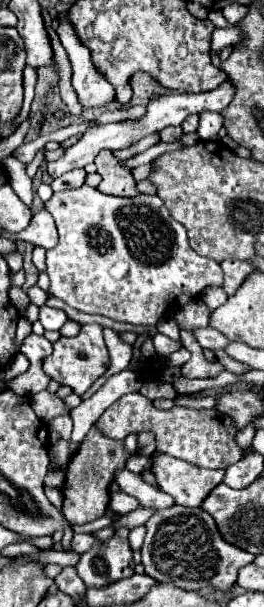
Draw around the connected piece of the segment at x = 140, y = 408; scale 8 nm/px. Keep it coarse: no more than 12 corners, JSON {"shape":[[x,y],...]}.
{"shape":[[122,395],[98,419],[110,439],[132,431],[156,449],[226,469],[244,449],[216,409],[156,409]]}

